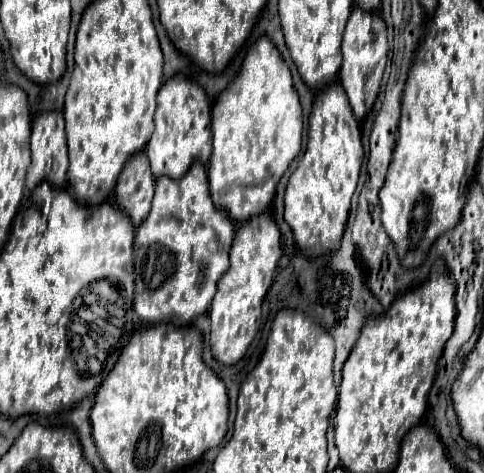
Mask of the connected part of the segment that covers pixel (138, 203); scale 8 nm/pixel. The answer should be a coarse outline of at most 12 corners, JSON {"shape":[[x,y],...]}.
{"shape":[[144,151],[126,161],[116,201],[134,227],[146,219],[154,175]]}

